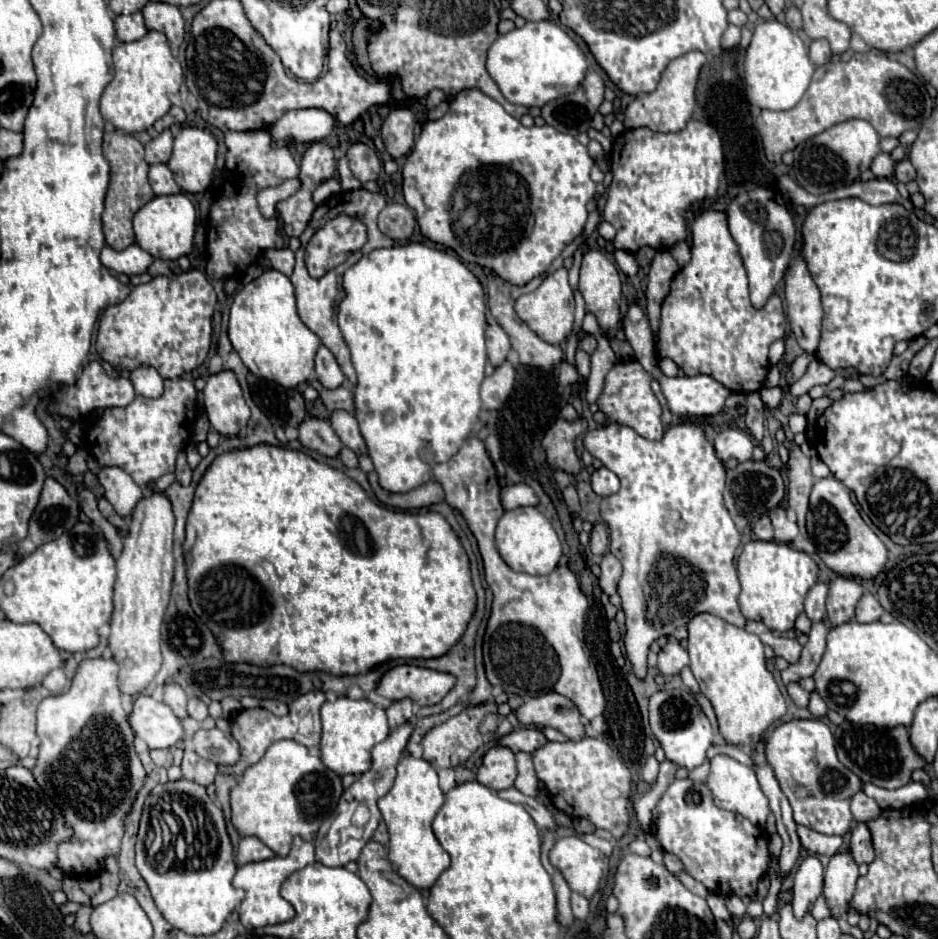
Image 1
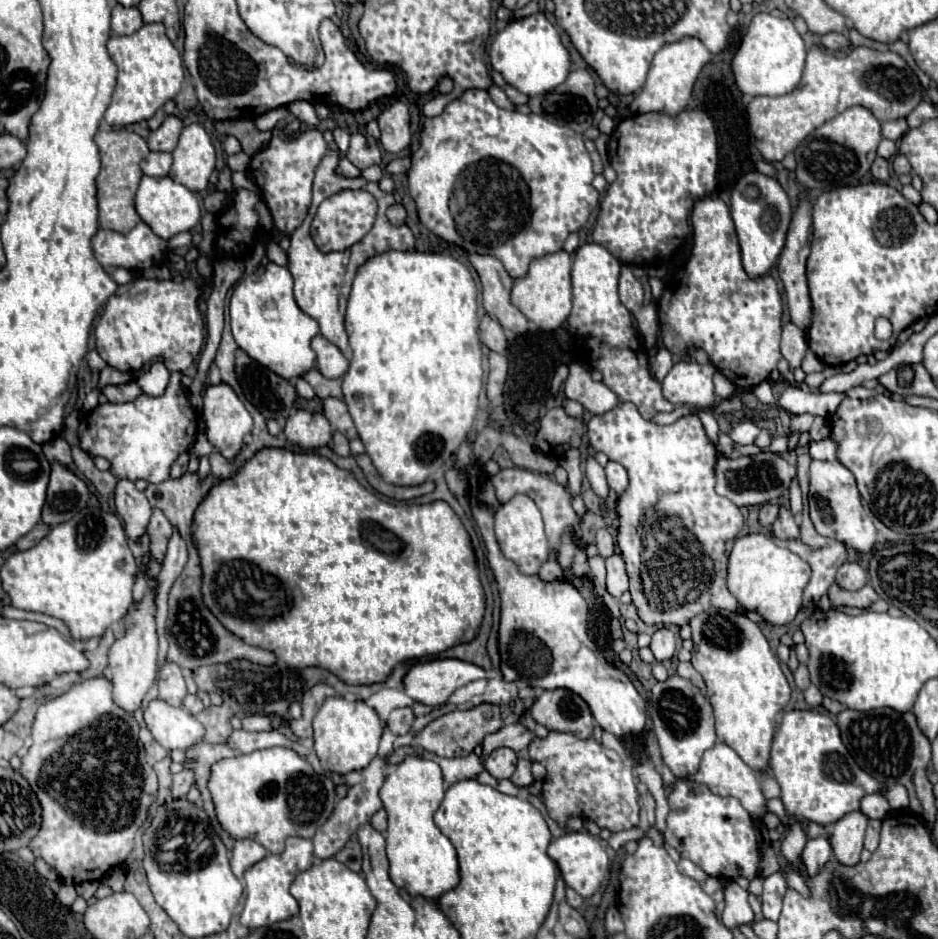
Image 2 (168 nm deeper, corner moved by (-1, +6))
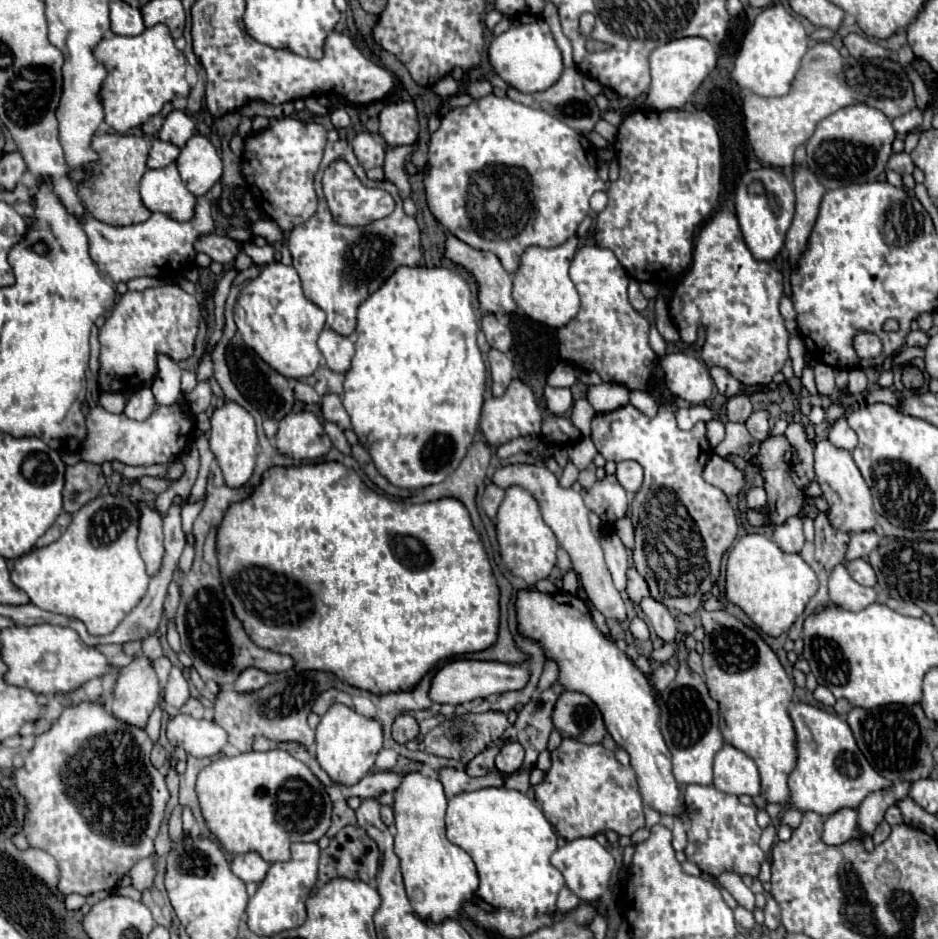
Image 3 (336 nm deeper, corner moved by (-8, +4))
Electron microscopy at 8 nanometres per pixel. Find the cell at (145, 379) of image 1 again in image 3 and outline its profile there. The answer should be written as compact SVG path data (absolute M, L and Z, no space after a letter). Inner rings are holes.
M158 356L158 374L152 380L152 392L156 402L162 406L172 406L182 402L180 390L180 368L168 356Z

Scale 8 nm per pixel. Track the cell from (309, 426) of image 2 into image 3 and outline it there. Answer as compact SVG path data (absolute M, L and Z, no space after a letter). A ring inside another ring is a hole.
M312 412L288 414L278 424L276 448L294 460L316 460L332 448L322 424Z

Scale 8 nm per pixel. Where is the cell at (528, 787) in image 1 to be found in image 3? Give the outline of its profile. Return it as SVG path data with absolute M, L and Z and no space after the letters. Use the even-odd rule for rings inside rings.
M524 770L524 772L520 772L520 774L512 774L512 776L506 778L504 788L512 788L512 790L518 790L518 792L526 794L528 788L530 788L528 776L530 776L530 770Z

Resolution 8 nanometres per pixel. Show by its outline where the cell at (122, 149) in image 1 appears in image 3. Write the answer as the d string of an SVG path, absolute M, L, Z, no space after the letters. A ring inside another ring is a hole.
M102 134L92 138L92 150L98 154L98 160L84 166L84 180L78 184L78 196L86 210L100 222L112 226L130 226L146 222L150 210L142 204L140 198L140 178L146 172L146 158L152 142L144 136L132 134Z

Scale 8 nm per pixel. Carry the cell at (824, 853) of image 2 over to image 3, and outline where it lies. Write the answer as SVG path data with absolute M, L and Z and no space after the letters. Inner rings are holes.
M842 808L834 812L824 822L824 842L826 844L842 844L856 836L858 826L858 810L856 808Z

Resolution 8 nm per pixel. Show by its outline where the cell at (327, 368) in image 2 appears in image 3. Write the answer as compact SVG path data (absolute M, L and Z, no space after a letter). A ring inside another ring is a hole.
M324 328L318 338L318 348L326 358L326 366L334 372L348 372L354 356L354 342L350 336L342 336L332 328Z

